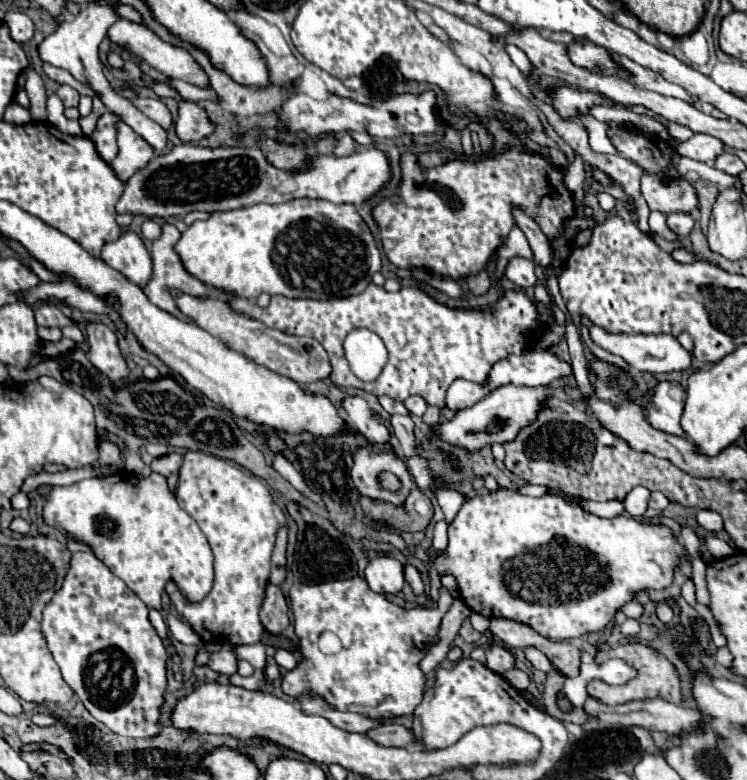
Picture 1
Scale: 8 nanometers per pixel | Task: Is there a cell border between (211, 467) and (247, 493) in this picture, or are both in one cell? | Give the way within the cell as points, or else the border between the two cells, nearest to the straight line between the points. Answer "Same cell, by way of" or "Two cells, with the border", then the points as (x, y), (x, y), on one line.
Same cell, by way of (228, 489)

